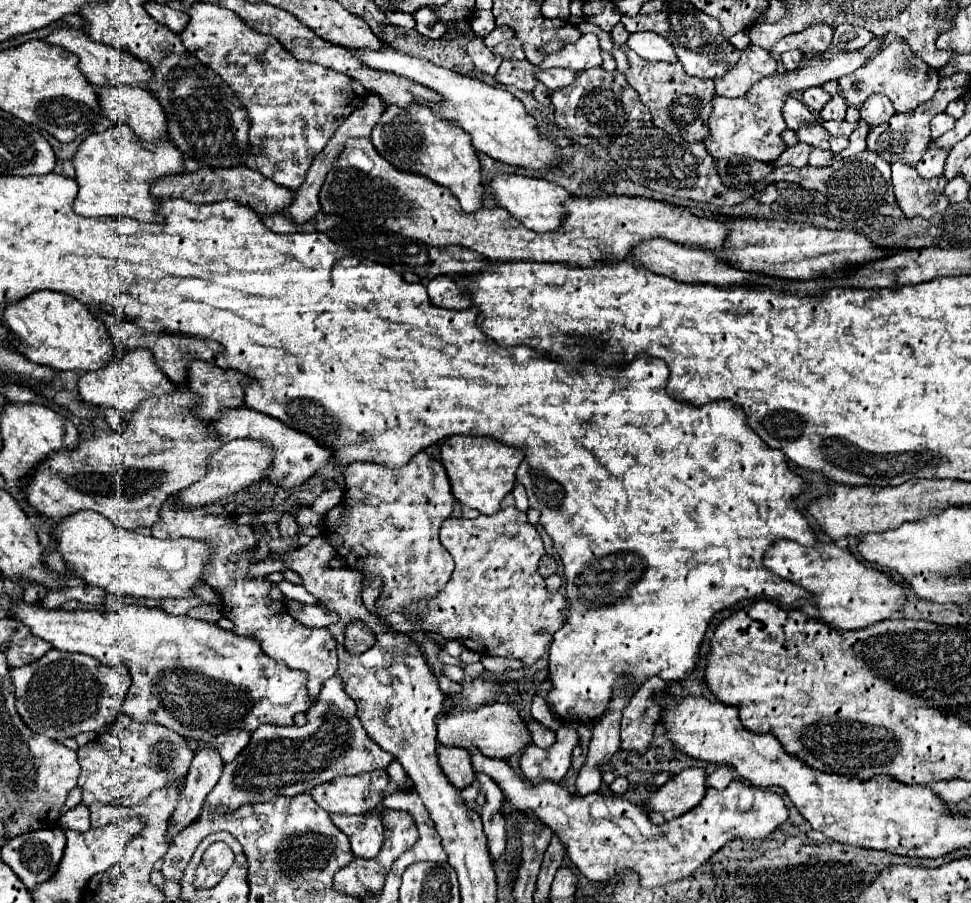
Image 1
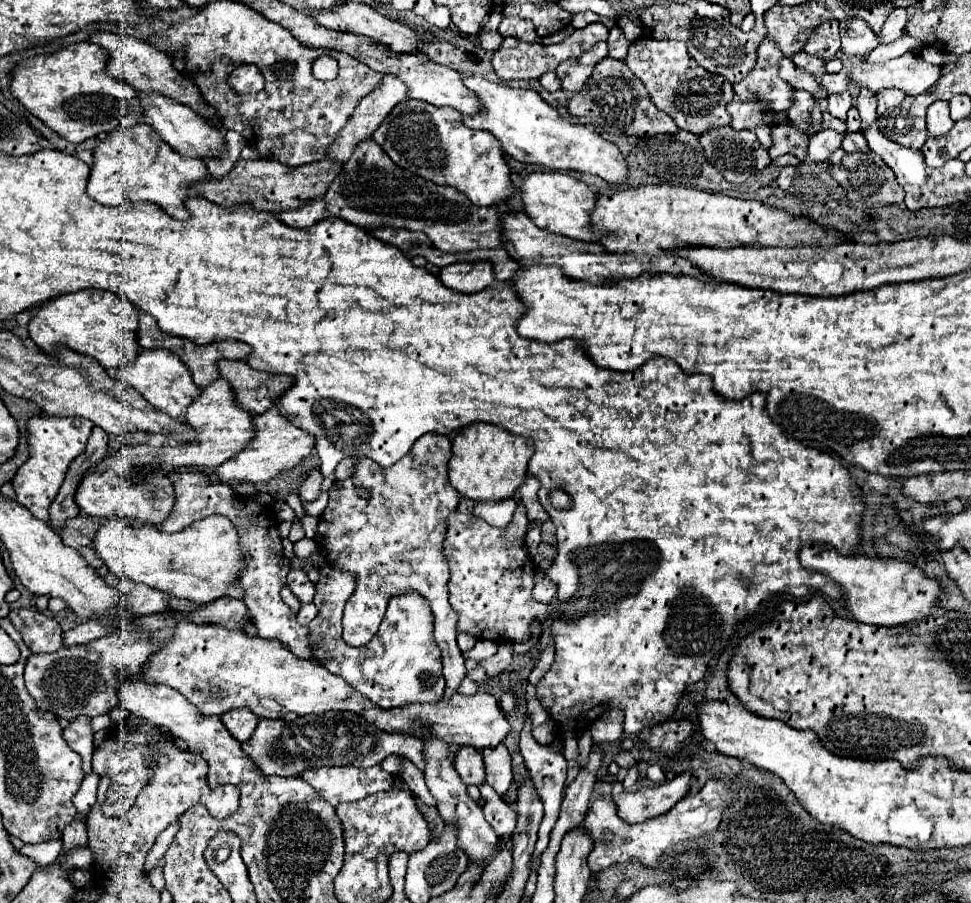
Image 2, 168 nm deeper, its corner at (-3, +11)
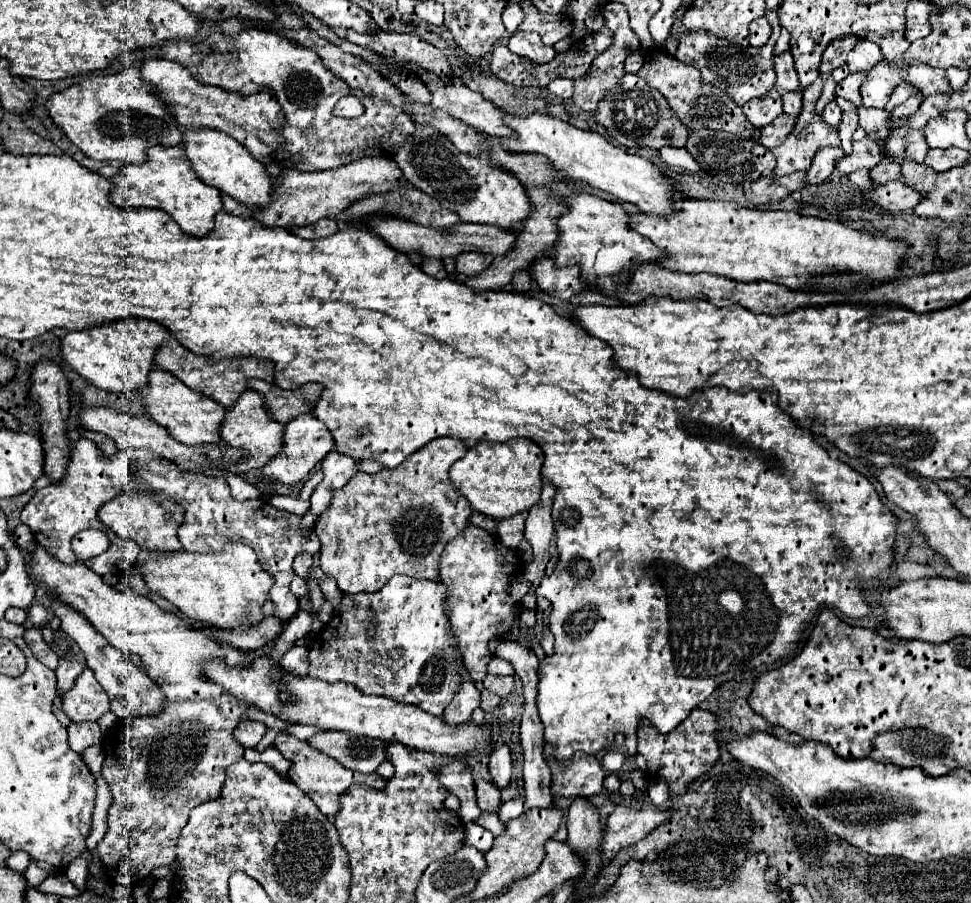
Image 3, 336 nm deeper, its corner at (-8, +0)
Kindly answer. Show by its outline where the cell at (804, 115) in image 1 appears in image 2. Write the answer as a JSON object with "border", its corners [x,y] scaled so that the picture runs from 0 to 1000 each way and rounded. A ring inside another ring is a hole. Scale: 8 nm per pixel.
{"border":[[[789,41],[781,52],[781,70],[779,74],[756,94],[756,103],[768,110],[789,110],[795,114],[795,121],[807,123],[814,118],[814,103],[818,101],[809,90],[801,83],[801,68],[805,65],[805,56],[797,50],[797,43]]]}

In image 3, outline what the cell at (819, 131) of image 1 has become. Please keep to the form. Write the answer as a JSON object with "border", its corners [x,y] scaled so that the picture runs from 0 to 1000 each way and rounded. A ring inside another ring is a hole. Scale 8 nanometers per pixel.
{"border":[[[823,100],[806,104],[806,122],[808,126],[815,126],[815,128],[825,126],[825,102]]]}

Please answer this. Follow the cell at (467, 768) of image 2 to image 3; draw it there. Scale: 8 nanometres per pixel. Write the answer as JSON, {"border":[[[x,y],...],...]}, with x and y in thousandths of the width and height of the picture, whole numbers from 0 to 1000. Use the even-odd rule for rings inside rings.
{"border":[[[491,864],[489,866],[489,877],[491,877],[491,890],[493,890],[495,897],[512,899],[514,890],[516,890],[516,882],[514,882],[514,873],[508,870],[508,866]]]}

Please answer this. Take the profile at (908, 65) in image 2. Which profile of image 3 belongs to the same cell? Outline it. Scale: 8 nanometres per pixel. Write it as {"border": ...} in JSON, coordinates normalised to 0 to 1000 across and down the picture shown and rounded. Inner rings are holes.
{"border":[[[928,91],[928,93],[924,93],[924,95],[920,97],[920,102],[918,102],[918,109],[916,109],[911,122],[920,122],[922,117],[930,115],[930,113],[932,113],[934,109],[938,109],[938,106],[951,106],[951,104],[949,104],[949,100],[946,100],[944,95],[936,93],[936,91]]]}

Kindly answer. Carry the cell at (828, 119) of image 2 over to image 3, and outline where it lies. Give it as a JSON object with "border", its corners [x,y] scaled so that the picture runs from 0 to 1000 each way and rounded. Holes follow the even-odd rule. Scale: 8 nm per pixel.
{"border":[[[843,82],[843,86],[835,95],[831,95],[827,100],[827,122],[825,122],[825,126],[821,131],[821,137],[819,137],[817,146],[802,162],[796,164],[796,173],[800,175],[800,184],[798,184],[798,193],[800,195],[811,195],[811,193],[819,190],[821,186],[817,184],[817,179],[827,179],[827,175],[837,175],[841,164],[848,164],[848,162],[864,162],[864,148],[862,148],[862,144],[856,142],[854,137],[850,137],[843,126],[839,126],[839,113],[846,106],[848,93],[850,93],[850,84]]]}

